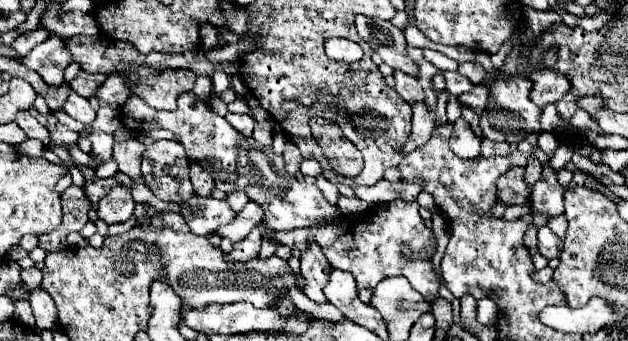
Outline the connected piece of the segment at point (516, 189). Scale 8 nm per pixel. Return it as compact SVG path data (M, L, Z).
M510 168L510 170L506 170L498 178L496 186L498 186L496 202L502 202L504 206L524 204L528 200L530 186L524 182L524 168Z

